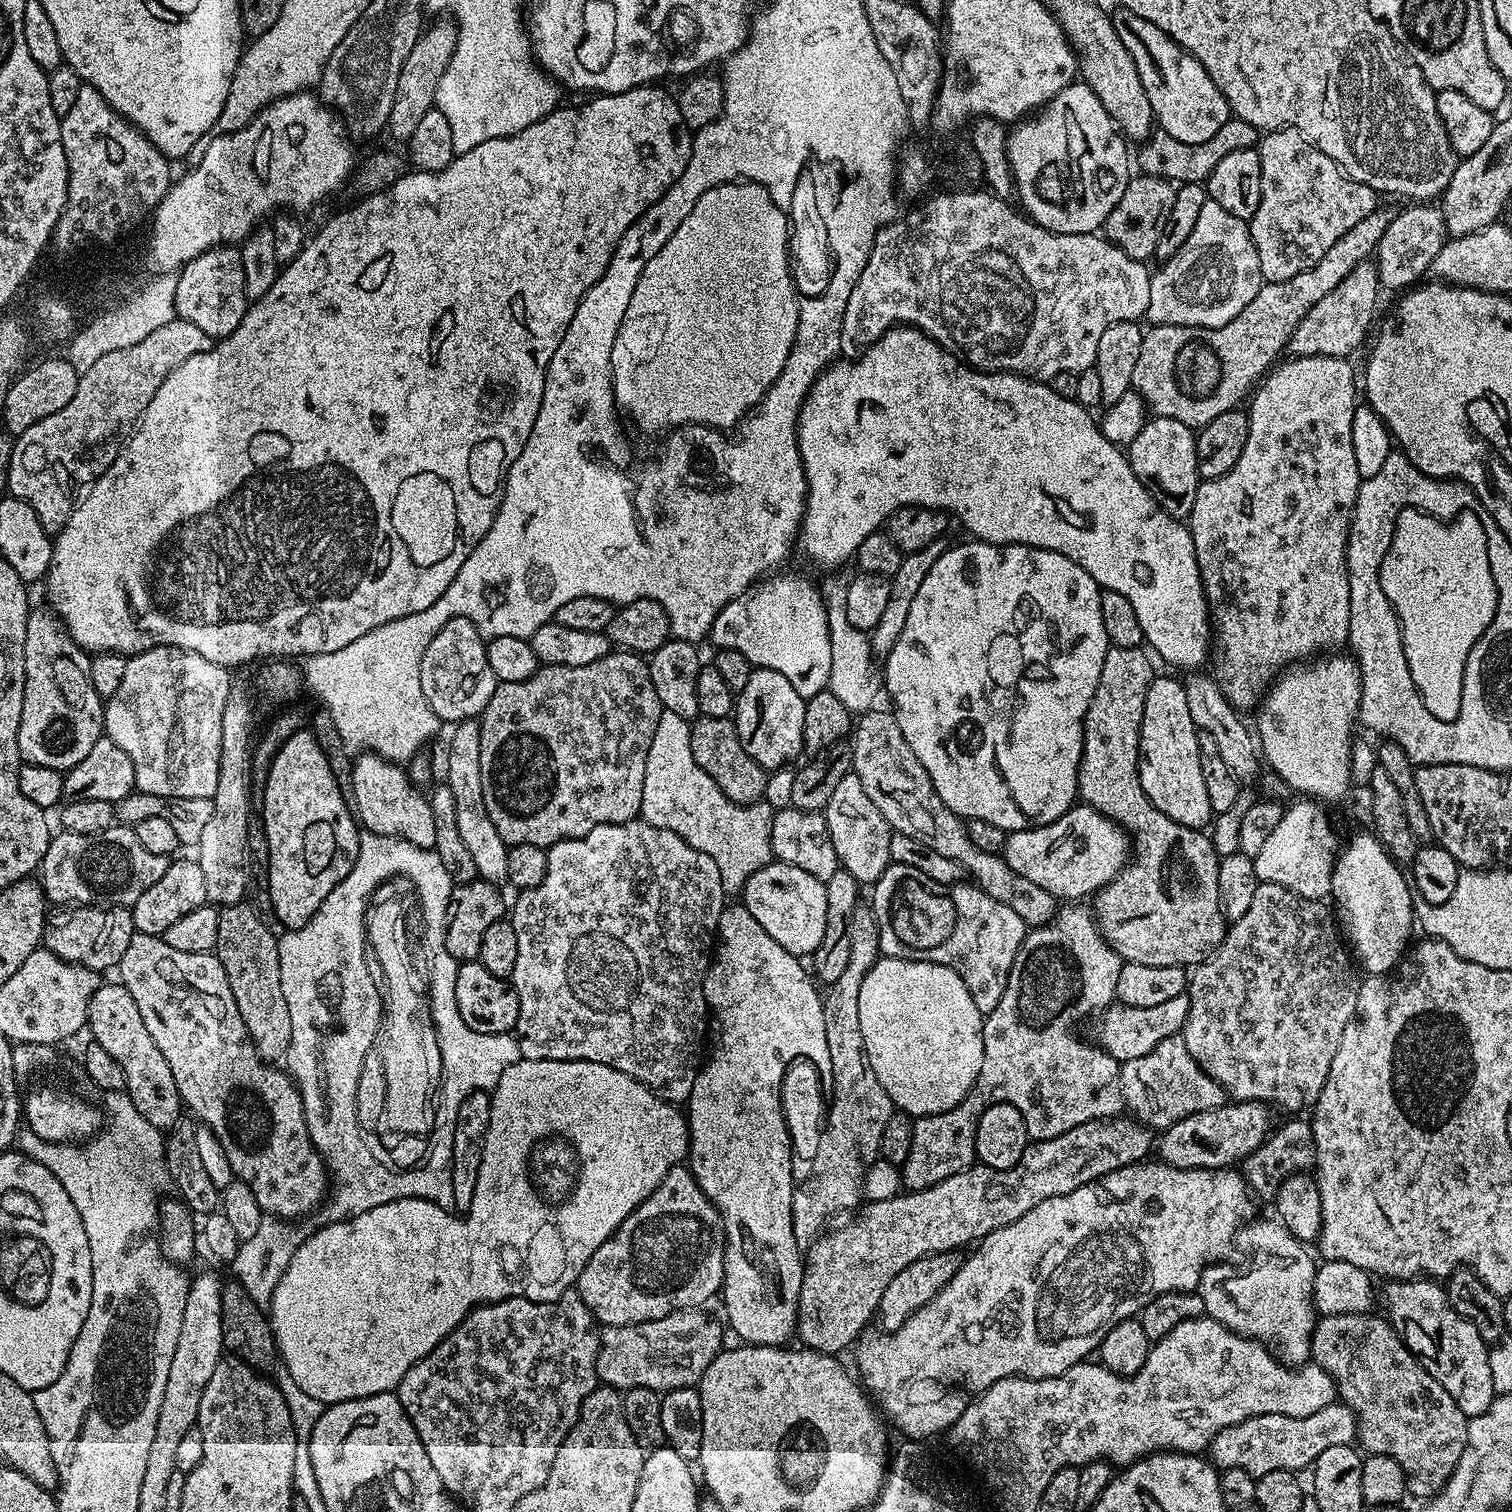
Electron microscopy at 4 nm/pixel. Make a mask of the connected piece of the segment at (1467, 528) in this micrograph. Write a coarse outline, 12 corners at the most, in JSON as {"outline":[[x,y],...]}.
{"outline":[[1479,501],[1402,506],[1378,570],[1428,715],[1496,613]]}

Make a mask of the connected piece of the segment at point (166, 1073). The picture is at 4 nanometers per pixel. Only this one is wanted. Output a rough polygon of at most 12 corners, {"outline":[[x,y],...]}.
{"outline":[[101,983],[86,1028],[126,1074],[138,1114],[161,1130],[182,1101],[124,984]]}

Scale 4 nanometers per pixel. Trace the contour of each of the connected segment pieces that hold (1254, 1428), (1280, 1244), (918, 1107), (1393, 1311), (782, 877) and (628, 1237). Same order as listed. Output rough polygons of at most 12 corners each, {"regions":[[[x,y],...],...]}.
{"regions":[[[1343,1402],[1262,1414],[1212,1439],[1217,1469],[1257,1478],[1311,1468],[1356,1439]],[[1275,1219],[1252,1261],[1200,1276],[1205,1313],[1289,1366],[1309,1363],[1317,1261]],[[877,960],[870,1070],[901,1113],[976,1085],[984,1016],[950,966]],[[1432,1278],[1383,1285],[1387,1319],[1469,1418],[1497,1399],[1489,1345]],[[769,862],[742,903],[778,946],[811,957],[826,934],[826,883]],[[671,1168],[586,1262],[597,1379],[697,1385],[720,1211]]]}

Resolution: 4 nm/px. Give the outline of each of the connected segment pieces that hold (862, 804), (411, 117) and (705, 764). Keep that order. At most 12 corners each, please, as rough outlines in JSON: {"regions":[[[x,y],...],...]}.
{"regions":[[[847,772],[822,813],[840,867],[882,878],[893,830]],[[440,18],[406,54],[386,125],[406,142],[436,103],[456,45]],[[729,718],[690,724],[694,762],[735,804],[763,801],[769,773]]]}

